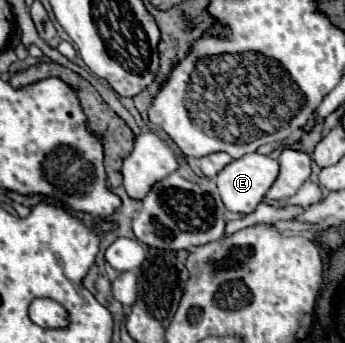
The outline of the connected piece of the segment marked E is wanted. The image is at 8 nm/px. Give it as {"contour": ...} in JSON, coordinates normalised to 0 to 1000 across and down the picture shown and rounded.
{"contour":[[[719,446],[701,464],[672,469],[667,481],[655,481],[632,510],[626,510],[626,539],[638,557],[638,574],[655,598],[661,615],[672,621],[701,621],[719,627],[742,609],[742,598],[765,580],[771,557],[788,545],[788,534],[800,528],[806,510],[806,469],[794,469],[788,458],[754,452],[754,446]]]}

